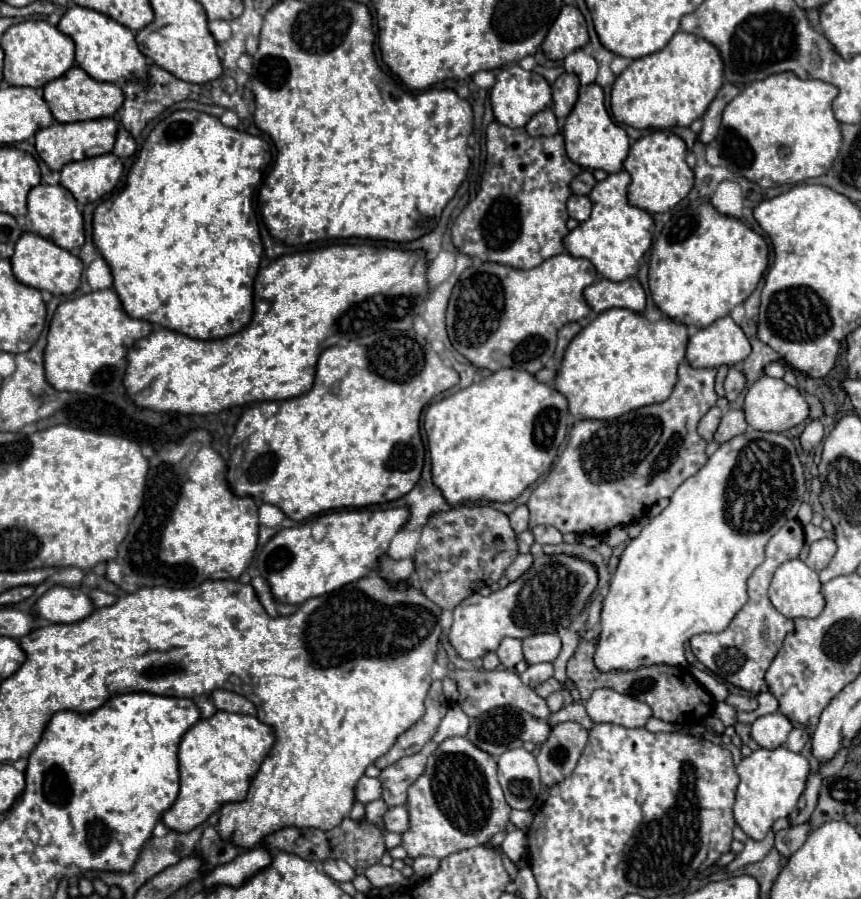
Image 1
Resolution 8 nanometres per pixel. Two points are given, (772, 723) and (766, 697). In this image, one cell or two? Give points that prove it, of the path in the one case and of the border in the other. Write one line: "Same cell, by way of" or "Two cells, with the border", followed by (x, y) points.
Two cells, with the border (753, 719), (760, 718), (761, 716), (766, 716), (767, 714), (774, 714), (775, 712), (779, 711)

